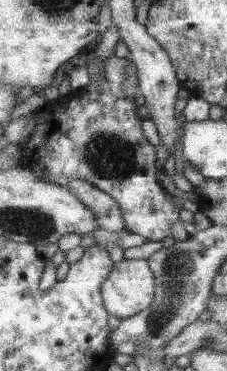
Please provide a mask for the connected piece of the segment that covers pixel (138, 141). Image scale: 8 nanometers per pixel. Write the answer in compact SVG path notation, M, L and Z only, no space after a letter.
M115 54L105 62L107 82L103 86L90 84L72 95L64 104L50 105L35 112L35 130L25 140L19 142L23 158L21 164L35 168L41 173L41 180L68 187L73 181L89 181L102 191L114 196L121 205L127 219L127 229L143 235L149 240L165 240L173 236L175 224L181 221L181 207L175 204L175 197L159 181L157 170L157 147L145 136L143 119L139 116L139 106L135 96L129 96L123 88L127 81L131 59L119 58Z

